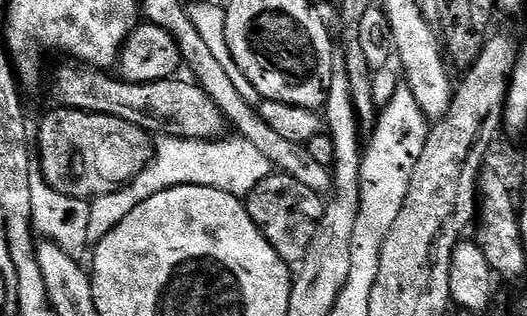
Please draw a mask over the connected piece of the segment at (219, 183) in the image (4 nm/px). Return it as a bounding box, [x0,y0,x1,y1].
[87,136,273,246]

